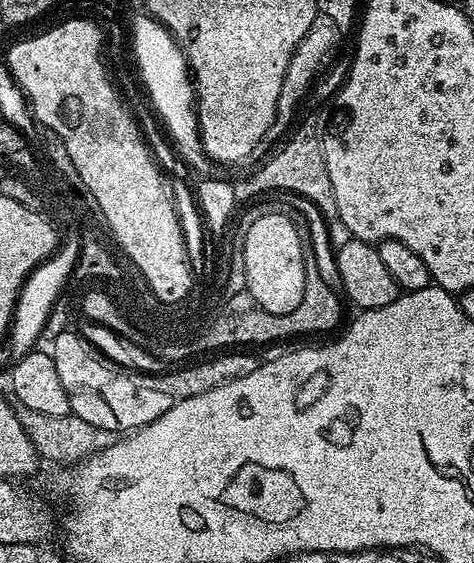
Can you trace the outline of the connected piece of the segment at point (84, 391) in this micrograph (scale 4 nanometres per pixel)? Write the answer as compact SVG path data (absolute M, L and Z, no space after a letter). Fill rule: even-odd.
M68 330L57 337L53 342L53 350L50 352L53 362L57 366L57 374L65 386L65 394L69 394L69 406L77 418L85 418L85 422L97 426L101 430L109 430L116 434L134 432L137 428L144 428L149 422L161 418L171 409L172 399L165 390L157 390L150 384L134 380L121 365L115 360L110 360L95 344L90 344L83 336L78 336L74 330Z

